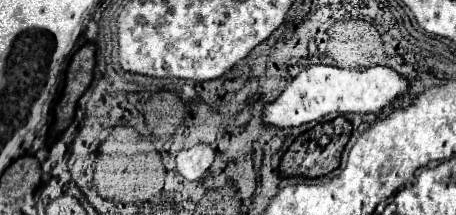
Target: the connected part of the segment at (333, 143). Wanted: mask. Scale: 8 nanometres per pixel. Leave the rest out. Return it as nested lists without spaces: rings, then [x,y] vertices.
[[[336,118],[332,122],[324,122],[324,126],[318,124],[316,128],[300,134],[290,144],[290,148],[286,150],[286,154],[280,160],[280,168],[278,168],[280,176],[282,178],[290,178],[290,176],[320,178],[320,176],[330,174],[332,170],[336,170],[340,166],[340,154],[342,154],[346,142],[348,142],[350,132],[352,132],[352,124],[346,118]]]

